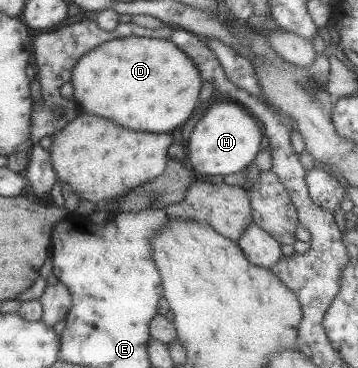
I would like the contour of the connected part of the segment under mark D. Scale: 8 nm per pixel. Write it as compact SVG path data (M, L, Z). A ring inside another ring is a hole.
M129 36L112 39L89 50L72 69L72 100L79 105L81 113L101 115L113 119L117 125L131 131L167 133L183 125L193 109L197 111L199 89L203 85L196 63L172 41L148 37Z

